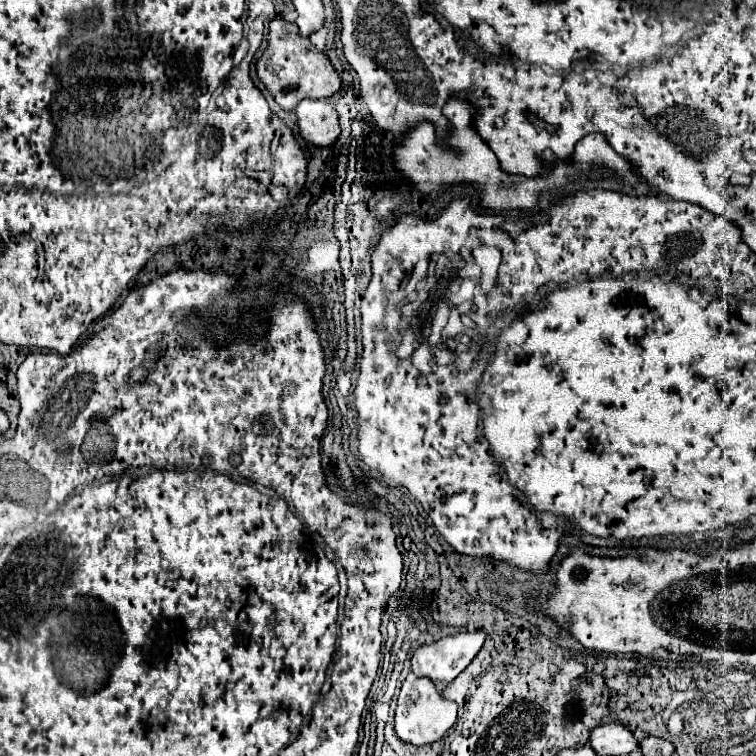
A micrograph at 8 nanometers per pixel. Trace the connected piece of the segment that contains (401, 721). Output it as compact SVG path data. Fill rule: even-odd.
M428 678L406 680L402 684L396 708L396 734L414 746L426 746L438 742L456 722L456 704L438 694L434 684Z

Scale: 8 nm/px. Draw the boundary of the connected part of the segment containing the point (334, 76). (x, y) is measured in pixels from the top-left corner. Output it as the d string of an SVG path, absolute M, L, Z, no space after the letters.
M274 18L270 22L270 36L268 36L268 48L264 54L256 60L256 72L262 84L270 90L276 104L282 110L294 110L300 100L312 98L330 98L336 94L342 86L338 72L334 70L332 62L324 52L320 52L310 38L304 38L298 34L298 26L292 22L286 22L282 18Z

